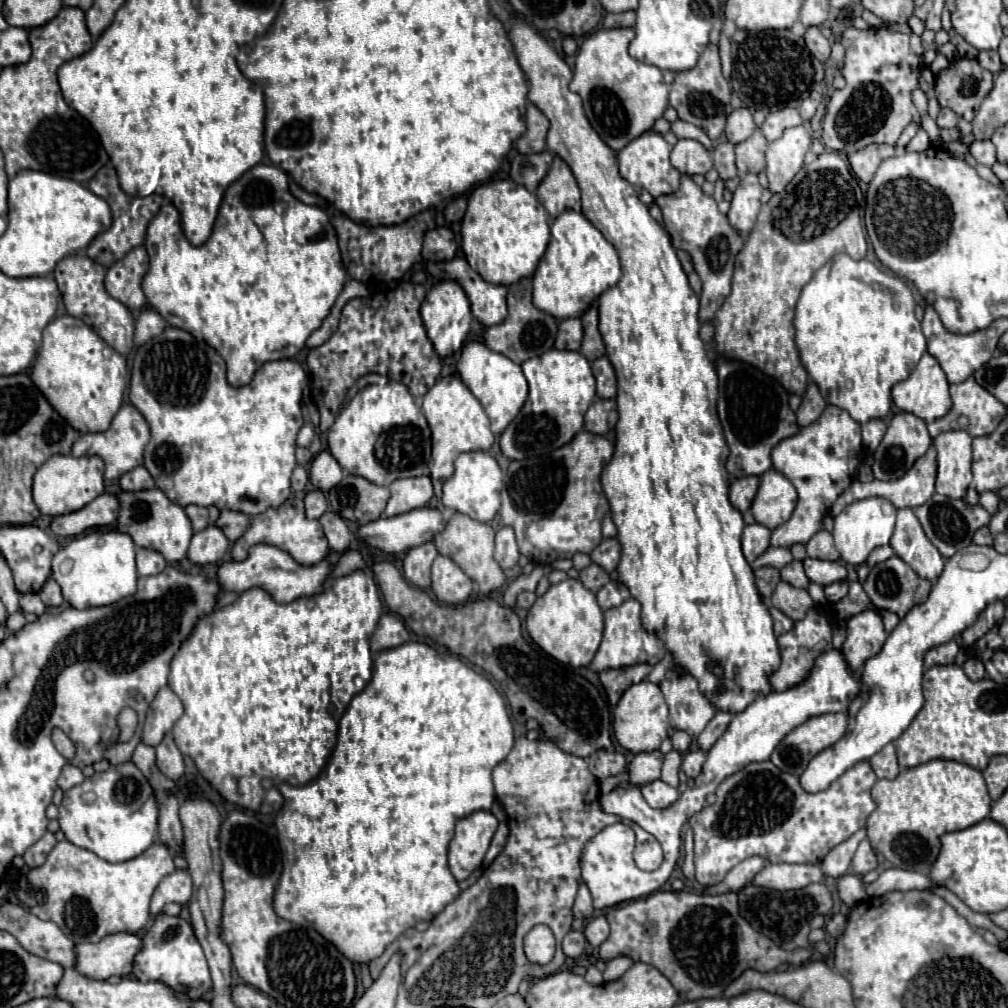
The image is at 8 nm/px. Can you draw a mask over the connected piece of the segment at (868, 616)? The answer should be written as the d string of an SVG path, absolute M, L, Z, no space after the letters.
M865 609L847 621L847 639L841 647L849 667L857 671L867 659L877 655L887 639L883 619L877 609Z

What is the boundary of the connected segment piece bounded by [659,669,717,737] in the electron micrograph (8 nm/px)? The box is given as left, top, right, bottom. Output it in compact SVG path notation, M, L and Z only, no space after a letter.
M669 669L665 681L659 687L669 705L669 723L673 729L681 729L695 737L705 729L717 711L701 695L697 681L679 669Z

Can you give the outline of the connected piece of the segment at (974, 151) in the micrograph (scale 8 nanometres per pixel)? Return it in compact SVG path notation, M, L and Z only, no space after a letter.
M973 141L969 145L969 151L977 159L977 163L981 163L981 165L991 167L997 161L995 159L995 147L991 141Z

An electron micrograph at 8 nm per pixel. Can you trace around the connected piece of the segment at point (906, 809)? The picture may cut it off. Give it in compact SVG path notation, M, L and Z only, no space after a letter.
M945 759L903 769L891 781L881 779L873 785L871 795L877 803L877 809L867 819L867 837L873 849L883 853L891 865L919 873L931 871L943 833L967 829L983 821L991 811L991 797L981 771Z

